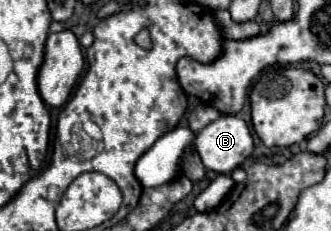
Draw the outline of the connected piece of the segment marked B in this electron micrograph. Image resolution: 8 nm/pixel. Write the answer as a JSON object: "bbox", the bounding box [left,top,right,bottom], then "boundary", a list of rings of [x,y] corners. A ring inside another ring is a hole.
{"bbox":[195,114,253,174],"boundary":[[[223,114],[195,136],[195,150],[199,152],[207,170],[229,174],[251,156],[253,138],[245,120]]]}

